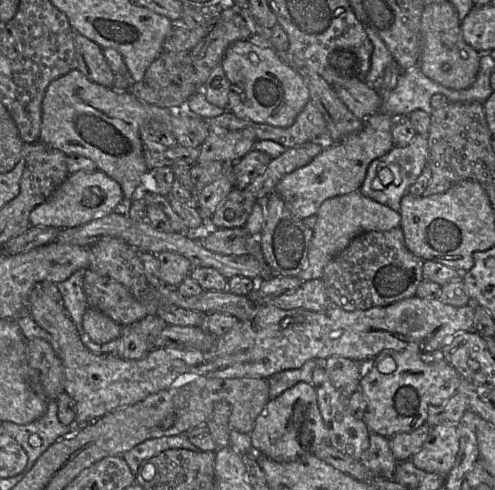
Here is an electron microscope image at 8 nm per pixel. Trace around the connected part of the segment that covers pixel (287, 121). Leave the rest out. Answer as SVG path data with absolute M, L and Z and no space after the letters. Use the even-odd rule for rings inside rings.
M250 39L237 41L228 47L220 65L231 84L228 110L240 119L286 128L293 125L310 101L301 75L283 62L273 48L263 48Z

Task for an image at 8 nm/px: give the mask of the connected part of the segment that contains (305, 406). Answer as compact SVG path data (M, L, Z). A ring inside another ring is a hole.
M299 382L278 397L270 399L257 417L250 436L254 449L278 462L314 455L317 446L330 444L329 433L319 411L313 386Z

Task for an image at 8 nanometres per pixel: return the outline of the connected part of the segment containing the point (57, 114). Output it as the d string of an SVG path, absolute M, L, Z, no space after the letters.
M74 69L53 80L42 102L39 142L64 152L93 160L99 171L119 183L123 191L122 206L133 198L134 192L147 180L140 127L155 120L169 127L177 143L183 147L200 147L210 134L210 128L198 114L185 107L161 108L145 103L130 91L116 91L90 81Z

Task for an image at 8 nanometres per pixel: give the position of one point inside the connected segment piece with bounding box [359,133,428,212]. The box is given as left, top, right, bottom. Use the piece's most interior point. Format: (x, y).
(388, 178)

